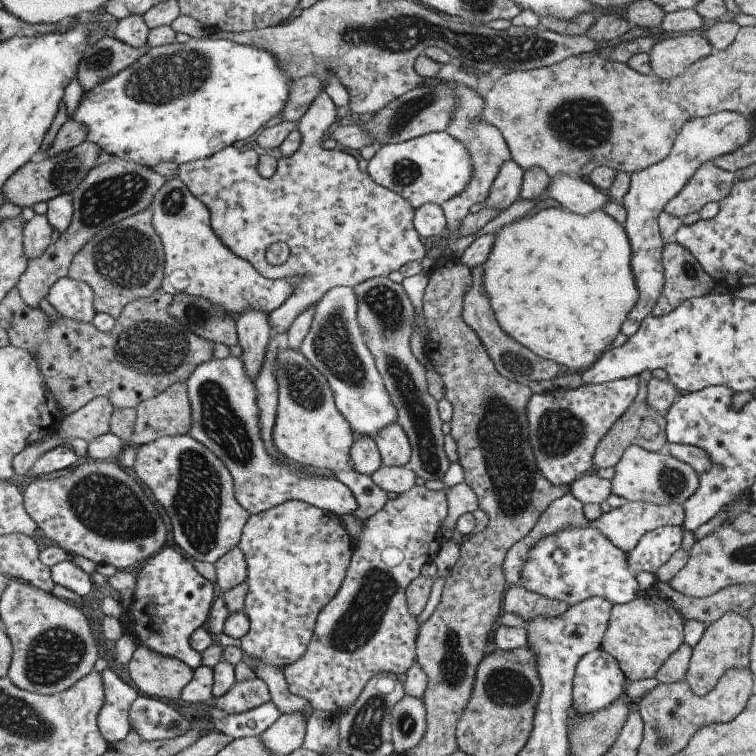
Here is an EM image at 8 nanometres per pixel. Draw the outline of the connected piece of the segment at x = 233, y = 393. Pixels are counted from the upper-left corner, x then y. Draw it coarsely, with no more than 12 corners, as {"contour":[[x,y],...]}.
{"contour":[[227,355],[184,382],[188,435],[232,476],[251,515],[297,499],[338,515],[352,492],[274,461],[256,388]]}

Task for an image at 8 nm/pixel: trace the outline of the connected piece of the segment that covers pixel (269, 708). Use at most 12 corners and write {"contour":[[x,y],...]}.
{"contour":[[269,700],[236,715],[213,708],[210,730],[260,735],[279,715]]}

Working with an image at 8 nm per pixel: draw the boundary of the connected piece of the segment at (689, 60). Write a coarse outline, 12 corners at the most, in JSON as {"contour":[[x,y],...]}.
{"contour":[[706,38],[658,40],[648,52],[652,74],[679,76],[713,52]]}

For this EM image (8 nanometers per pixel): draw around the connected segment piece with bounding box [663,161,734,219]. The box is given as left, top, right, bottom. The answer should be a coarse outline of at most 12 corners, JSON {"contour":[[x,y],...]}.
{"contour":[[704,162],[663,210],[683,218],[718,203],[734,183],[732,172]]}

